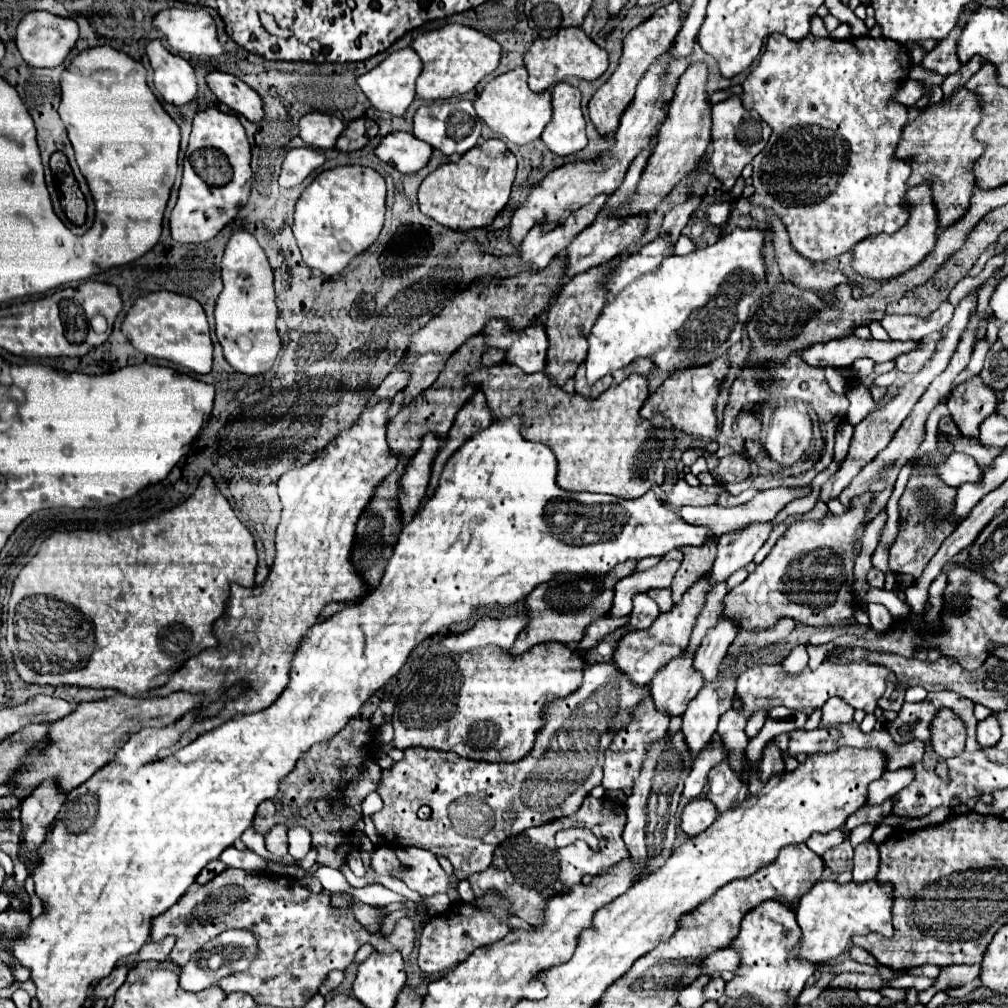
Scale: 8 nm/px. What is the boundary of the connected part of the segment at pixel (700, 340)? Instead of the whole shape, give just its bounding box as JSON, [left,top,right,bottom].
[588,228,766,384]

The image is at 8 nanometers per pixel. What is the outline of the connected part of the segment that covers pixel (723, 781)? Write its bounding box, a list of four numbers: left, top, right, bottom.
[708,762,748,812]

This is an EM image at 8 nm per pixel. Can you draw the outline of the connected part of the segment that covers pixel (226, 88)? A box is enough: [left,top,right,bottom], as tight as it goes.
[206,72,264,124]

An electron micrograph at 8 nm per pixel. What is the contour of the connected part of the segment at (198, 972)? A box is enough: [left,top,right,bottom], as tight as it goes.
[180,960,230,992]

